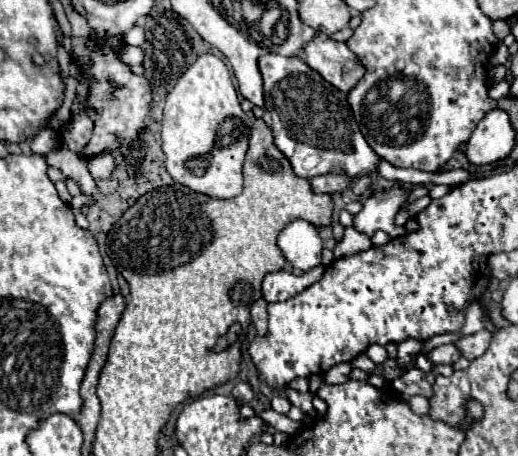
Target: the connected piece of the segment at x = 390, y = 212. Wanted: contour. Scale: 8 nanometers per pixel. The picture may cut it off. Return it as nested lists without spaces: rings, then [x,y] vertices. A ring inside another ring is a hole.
[[[392,186],[388,190],[374,192],[366,202],[360,214],[354,216],[354,228],[372,236],[376,230],[384,230],[390,238],[402,236],[406,230],[394,224],[396,214],[402,210],[410,196],[410,190],[402,186]]]

